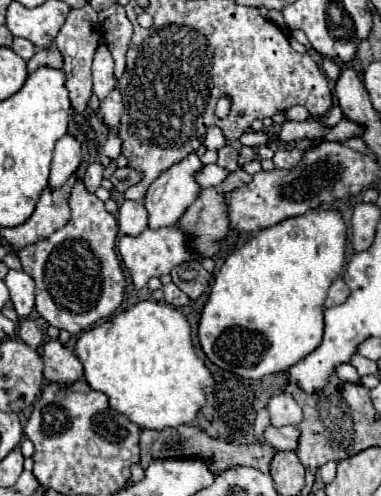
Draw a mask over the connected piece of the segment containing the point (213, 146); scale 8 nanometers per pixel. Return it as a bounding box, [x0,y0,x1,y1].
[204,126,226,150]

